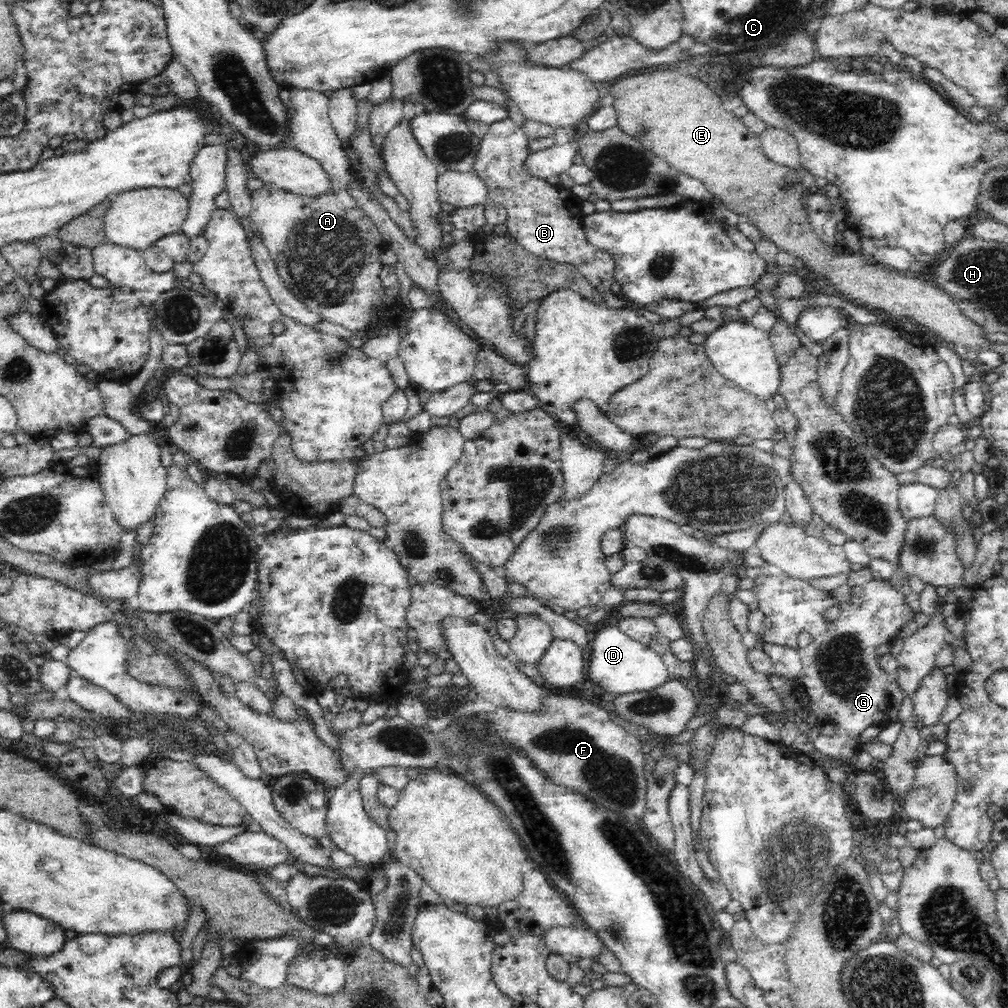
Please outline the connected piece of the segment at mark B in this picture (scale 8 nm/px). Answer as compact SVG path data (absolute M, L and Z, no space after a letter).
M508 117L489 126L478 144L473 170L484 181L487 198L505 208L504 224L518 243L536 256L575 266L604 296L615 281L614 256L589 243L583 227L584 200L575 196L570 188L560 184L552 186L546 178L532 176L527 171L526 163L531 154L528 137Z

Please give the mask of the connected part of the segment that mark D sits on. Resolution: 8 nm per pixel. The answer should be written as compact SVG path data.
M617 626L602 628L590 642L590 649L592 654L586 678L605 692L622 695L652 690L673 677L659 654L648 645L632 640L632 637L626 636Z

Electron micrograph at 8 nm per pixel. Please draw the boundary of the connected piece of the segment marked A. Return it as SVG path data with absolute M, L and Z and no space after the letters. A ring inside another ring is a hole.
M275 184L267 187L262 186L255 192L251 193L252 204L250 208L250 220L254 227L254 230L260 233L263 243L269 250L269 255L276 263L277 273L280 278L284 280L287 287L312 311L322 315L323 320L332 322L334 324L340 324L344 328L351 332L354 331L367 331L371 326L373 314L377 309L377 306L382 304L385 296L385 288L381 281L381 270L384 268L384 264L380 262L380 254L388 248L388 243L382 238L382 234L378 230L378 226L374 224L374 221L364 213L362 208L356 203L356 199L346 191L344 188L336 188L334 192L317 197L302 196L294 192L286 192L283 188L276 186Z

